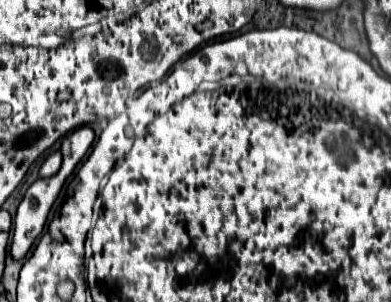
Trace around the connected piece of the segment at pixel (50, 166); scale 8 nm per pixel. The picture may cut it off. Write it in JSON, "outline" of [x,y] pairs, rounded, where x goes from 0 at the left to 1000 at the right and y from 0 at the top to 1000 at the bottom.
{"outline":[[[146,500],[146,507],[125,513],[125,520],[110,533],[105,566],[100,566],[100,586],[130,586],[130,579],[141,579],[141,573],[151,566],[151,553],[156,553],[156,507]]]}

